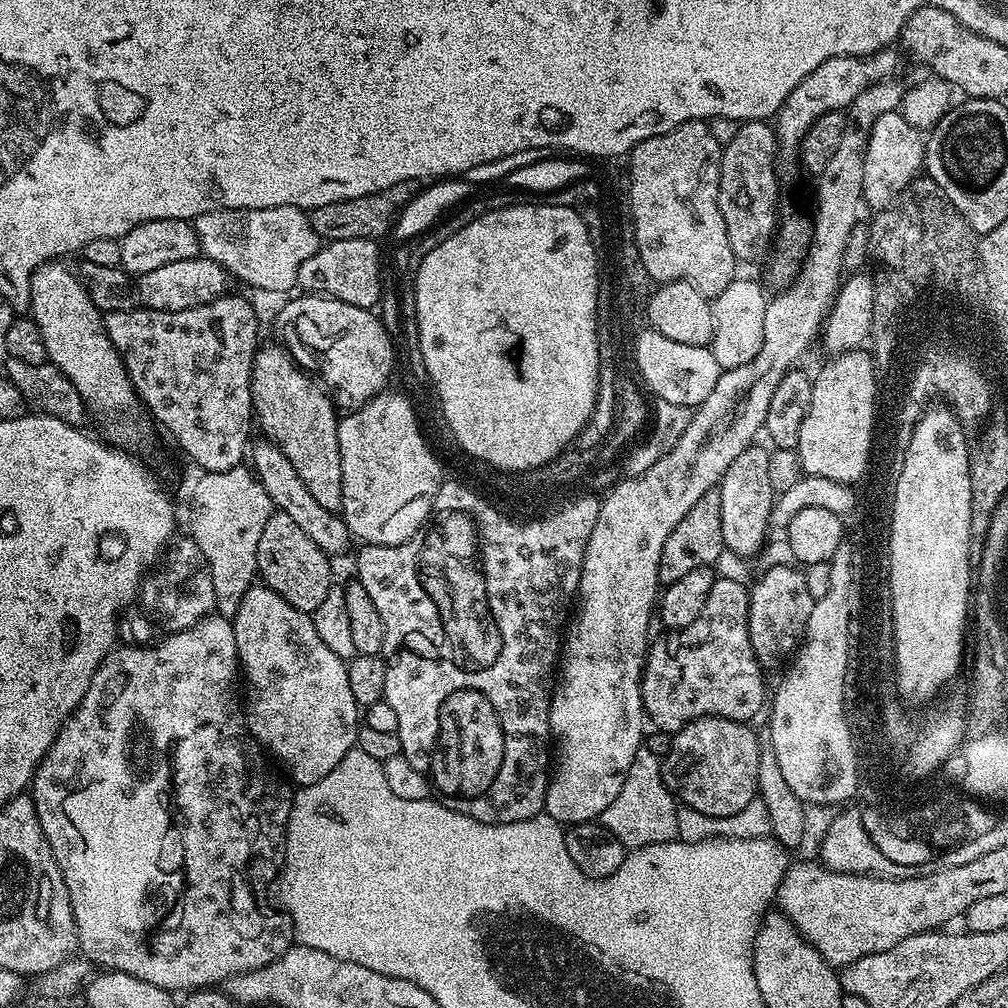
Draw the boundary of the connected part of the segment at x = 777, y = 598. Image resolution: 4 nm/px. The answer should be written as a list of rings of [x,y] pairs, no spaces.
[[[776,564],[773,568],[766,569],[748,588],[750,646],[764,670],[776,668],[780,663],[783,665],[795,653],[814,603],[810,598],[810,590],[806,587],[803,571],[788,564]]]

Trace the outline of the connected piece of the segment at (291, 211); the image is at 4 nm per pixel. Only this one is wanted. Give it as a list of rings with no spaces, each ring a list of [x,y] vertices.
[[[270,206],[269,208],[219,208],[194,221],[200,250],[208,260],[218,262],[229,277],[241,280],[260,292],[288,292],[296,288],[298,269],[322,246],[309,213],[302,208]]]

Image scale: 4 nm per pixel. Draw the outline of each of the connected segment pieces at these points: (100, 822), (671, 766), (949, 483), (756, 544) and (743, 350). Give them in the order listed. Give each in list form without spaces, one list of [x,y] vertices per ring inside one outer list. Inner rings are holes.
[[[219,614],[205,616],[203,620],[198,621],[194,626],[190,626],[181,632],[173,632],[165,635],[165,637],[164,641],[161,639],[151,646],[120,646],[108,653],[108,656],[100,663],[100,668],[94,674],[94,678],[86,690],[82,702],[74,709],[68,721],[60,727],[58,738],[50,746],[48,753],[42,758],[42,762],[36,768],[36,773],[32,775],[30,795],[36,807],[38,822],[42,822],[42,830],[46,834],[46,842],[54,854],[54,862],[58,866],[58,870],[66,882],[66,890],[70,894],[70,906],[72,907],[74,922],[76,923],[76,942],[79,951],[81,953],[84,951],[85,954],[83,953],[83,955],[93,965],[95,965],[94,963],[101,964],[99,966],[101,969],[111,970],[113,972],[125,972],[134,978],[142,978],[142,982],[150,982],[159,988],[167,988],[173,994],[180,994],[185,990],[223,985],[224,981],[230,979],[231,976],[237,976],[250,970],[258,970],[262,966],[274,962],[274,958],[282,955],[287,948],[293,947],[292,920],[288,917],[283,907],[276,905],[275,908],[272,905],[272,896],[274,900],[274,885],[277,883],[280,869],[284,867],[284,834],[288,830],[288,819],[290,818],[290,810],[292,809],[294,788],[279,771],[276,773],[272,769],[273,761],[269,759],[265,749],[253,738],[252,733],[248,730],[246,712],[242,707],[242,696],[241,693],[240,696],[236,693],[236,680],[238,684],[240,659],[236,653],[236,639],[234,638],[231,619]]]
[[[703,716],[687,724],[672,736],[672,745],[662,757],[661,778],[665,787],[681,805],[701,812],[703,816],[738,814],[758,796],[758,762],[762,741],[748,729],[747,723],[721,716]]]
[[[948,406],[929,407],[916,424],[916,440],[911,444],[908,454],[906,475],[900,479],[901,495],[898,497],[898,515],[894,518],[893,535],[893,593],[894,606],[898,619],[894,622],[896,649],[900,652],[900,682],[903,688],[910,689],[912,696],[930,694],[934,685],[947,685],[952,679],[952,668],[956,668],[956,652],[960,652],[960,624],[964,624],[964,580],[968,580],[970,570],[968,560],[972,544],[970,524],[970,470],[968,469],[969,437],[964,436],[965,425],[957,419],[956,413]]]
[[[750,446],[730,462],[726,474],[720,479],[718,491],[722,498],[722,538],[724,547],[729,553],[736,556],[752,556],[764,544],[764,535],[770,529],[770,519],[772,506],[774,503],[774,493],[770,486],[770,462],[768,461],[769,449],[756,448]]]
[[[737,278],[712,300],[712,317],[714,318],[714,338],[710,345],[718,366],[723,370],[742,366],[762,350],[762,325],[766,322],[766,306],[769,297],[764,296],[765,285],[756,280]]]

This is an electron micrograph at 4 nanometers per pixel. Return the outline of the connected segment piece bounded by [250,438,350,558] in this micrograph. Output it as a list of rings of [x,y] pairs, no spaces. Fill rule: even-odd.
[[[267,438],[261,439],[261,444],[253,443],[250,448],[250,468],[272,499],[273,509],[290,514],[290,519],[313,540],[314,546],[318,546],[332,558],[337,558],[347,550],[350,533],[344,525],[343,515],[325,510],[317,502],[314,494],[306,490],[306,482],[298,478],[298,470],[290,466],[290,460],[278,450],[276,444],[271,444]]]

